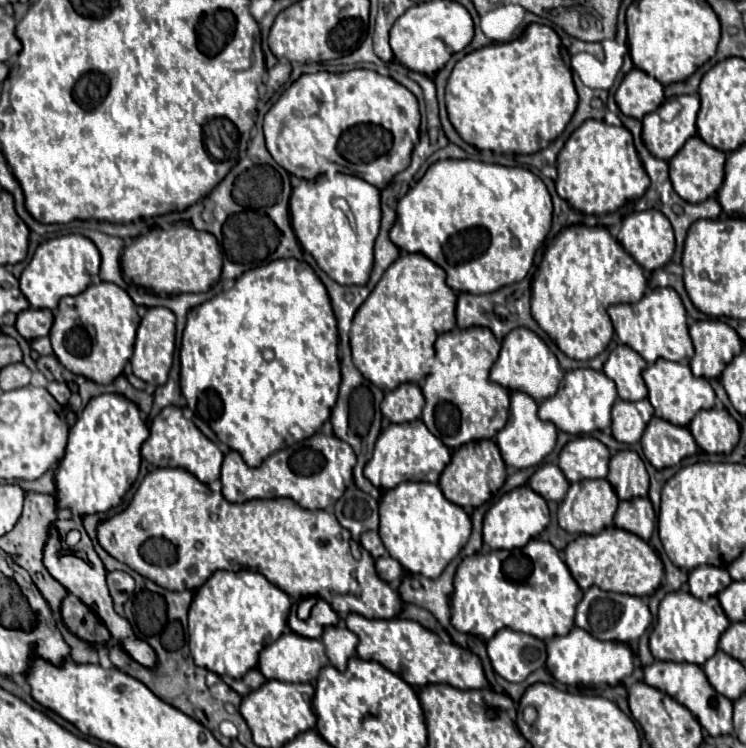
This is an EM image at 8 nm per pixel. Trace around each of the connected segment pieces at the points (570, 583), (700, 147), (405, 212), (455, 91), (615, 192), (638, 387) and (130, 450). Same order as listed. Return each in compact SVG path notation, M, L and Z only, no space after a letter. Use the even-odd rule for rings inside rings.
M530 540L524 548L514 550L488 550L466 556L454 576L454 594L452 594L452 622L454 628L478 636L492 638L500 628L508 626L512 630L532 634L536 638L552 638L568 634L574 626L574 610L582 598L580 586L574 582L568 566L558 556L558 550L544 540Z
M692 136L668 162L670 164L670 182L680 198L686 202L704 202L712 194L718 192L720 184L724 182L724 162L726 154L710 144L706 144L700 136Z
M448 158L448 160L434 162L426 170L426 174L418 180L418 184L414 188L410 188L400 198L396 212L398 212L396 214L396 222L390 228L390 240L398 248L402 248L406 252L420 252L420 254L428 256L430 260L434 260L438 266L442 266L446 270L446 274L448 274L448 280L446 282L448 282L448 286L452 290L470 292L470 294L488 294L488 292L494 292L494 290L498 290L502 286L520 282L528 274L528 270L530 270L530 266L534 262L534 254L542 246L542 242L544 242L544 238L546 238L546 234L550 230L550 222L552 222L552 200L550 200L550 194L548 194L544 182L536 174L532 174L530 170L526 170L526 168L506 168L506 166L500 166L500 164L486 164L486 162L478 162L478 160L452 160L452 158Z
M530 24L520 38L488 44L454 64L446 86L450 122L464 142L478 150L534 154L558 138L578 104L572 68L562 56L558 34L544 24Z
M586 120L570 134L558 154L556 192L572 208L584 214L616 212L622 204L642 198L648 186L650 178L646 170L642 170L632 134L624 126L610 126L602 120Z
M618 344L608 360L604 362L604 374L616 382L618 396L622 400L642 400L648 394L648 388L642 380L642 370L648 362L626 344Z
M118 394L92 398L68 434L66 452L56 468L56 508L68 508L76 516L108 512L122 504L124 494L138 478L140 446L148 438L148 428L134 402Z

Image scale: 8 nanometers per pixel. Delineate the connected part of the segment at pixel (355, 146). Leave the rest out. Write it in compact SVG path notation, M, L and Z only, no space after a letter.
M355 68L342 74L302 74L264 116L264 136L272 158L298 178L312 180L332 162L340 172L358 176L382 190L398 172L410 166L412 148L420 138L420 110L416 96L406 86L374 70Z

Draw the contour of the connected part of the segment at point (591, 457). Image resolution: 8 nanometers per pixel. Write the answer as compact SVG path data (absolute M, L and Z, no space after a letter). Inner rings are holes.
M580 436L570 440L560 452L560 470L570 482L586 478L606 478L608 474L608 448L592 438Z

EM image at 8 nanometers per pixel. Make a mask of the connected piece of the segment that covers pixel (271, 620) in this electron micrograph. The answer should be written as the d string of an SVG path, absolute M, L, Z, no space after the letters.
M214 572L194 594L188 612L188 646L196 666L218 676L242 678L246 670L256 668L258 652L274 642L286 628L290 598L260 572Z

